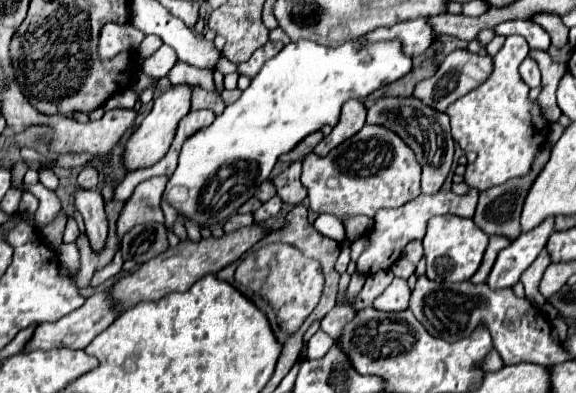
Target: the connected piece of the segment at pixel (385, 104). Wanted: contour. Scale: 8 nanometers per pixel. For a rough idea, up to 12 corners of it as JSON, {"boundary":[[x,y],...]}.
{"boundary":[[378,98],[366,124],[396,132],[436,194],[454,160],[448,114],[418,98]]}

